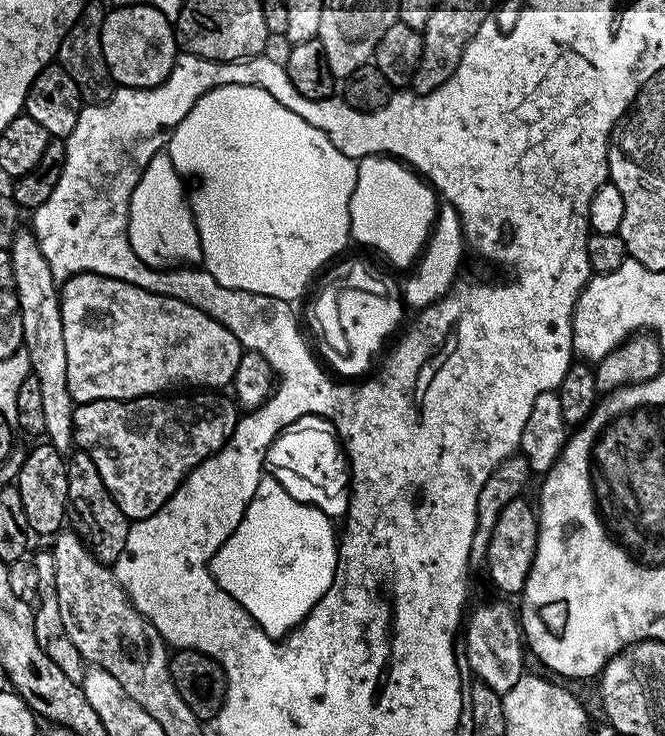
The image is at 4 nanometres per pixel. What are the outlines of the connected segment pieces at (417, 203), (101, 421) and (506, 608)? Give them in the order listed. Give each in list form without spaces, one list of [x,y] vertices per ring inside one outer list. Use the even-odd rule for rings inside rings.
[[[308,116],[306,120],[314,130],[320,130],[326,140],[334,144],[334,150],[342,154],[342,158],[354,170],[354,186],[346,202],[348,216],[348,234],[346,240],[352,244],[362,242],[366,246],[364,268],[378,268],[376,276],[382,276],[388,284],[398,284],[398,294],[402,298],[410,298],[410,284],[422,272],[426,256],[436,238],[440,220],[444,210],[450,210],[458,224],[460,252],[454,272],[450,276],[450,284],[444,284],[444,290],[438,292],[428,304],[438,304],[444,300],[452,300],[460,288],[508,288],[508,284],[520,284],[520,272],[512,268],[512,264],[504,264],[504,260],[492,260],[492,256],[484,256],[472,240],[468,240],[468,224],[464,224],[464,208],[420,168],[420,164],[412,164],[408,156],[400,156],[400,152],[388,152],[388,148],[380,148],[380,152],[344,152],[320,124],[312,124]]]
[[[216,390],[196,395],[200,396],[194,397],[193,400],[164,400],[168,398],[161,398],[159,395],[135,396],[133,400],[95,400],[85,404],[76,404],[73,407],[72,439],[75,447],[81,452],[90,454],[90,458],[94,458],[94,466],[98,466],[98,474],[102,474],[102,482],[106,482],[106,490],[110,490],[114,502],[118,502],[118,510],[122,510],[122,514],[130,522],[150,518],[150,514],[157,512],[172,497],[174,490],[178,490],[178,486],[187,478],[189,472],[195,470],[206,458],[210,458],[234,434],[238,419],[237,405],[227,395],[226,397],[220,396],[224,394]]]
[[[484,604],[473,612],[471,609],[462,641],[465,644],[471,675],[479,683],[490,686],[494,691],[501,694],[508,692],[510,686],[515,686],[518,682],[518,678],[526,675],[524,668],[526,641],[522,635],[517,609],[513,605],[511,608],[508,604]]]

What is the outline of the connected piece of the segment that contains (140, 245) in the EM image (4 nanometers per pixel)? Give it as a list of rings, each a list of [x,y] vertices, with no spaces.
[[[161,154],[144,174],[134,202],[128,204],[128,222],[132,230],[132,242],[136,246],[136,260],[140,260],[148,272],[165,272],[172,261],[189,264],[191,260],[198,260],[196,226],[192,228],[190,204],[182,192],[186,180],[186,176],[176,176],[172,172],[170,158]]]

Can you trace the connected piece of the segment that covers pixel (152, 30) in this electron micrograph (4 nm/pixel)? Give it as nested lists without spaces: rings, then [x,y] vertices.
[[[142,2],[128,4],[125,8],[116,8],[107,13],[100,31],[102,54],[106,58],[108,73],[117,85],[126,88],[153,88],[158,86],[172,73],[172,67],[178,55],[178,37],[174,31],[173,21],[168,20],[154,6]]]

